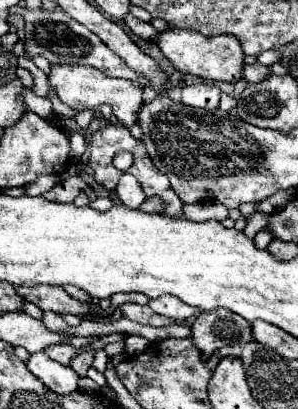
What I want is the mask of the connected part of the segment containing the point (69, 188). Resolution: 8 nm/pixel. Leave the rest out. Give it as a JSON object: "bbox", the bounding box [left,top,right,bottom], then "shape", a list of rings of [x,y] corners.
{"bbox":[42,177,96,203],"shape":[[[70,177],[70,179],[58,183],[56,187],[52,187],[50,191],[46,191],[42,197],[48,199],[48,201],[56,201],[56,203],[72,203],[74,197],[76,197],[80,191],[86,191],[92,201],[96,199],[94,191],[86,185],[86,181],[84,181],[82,177]]]}

